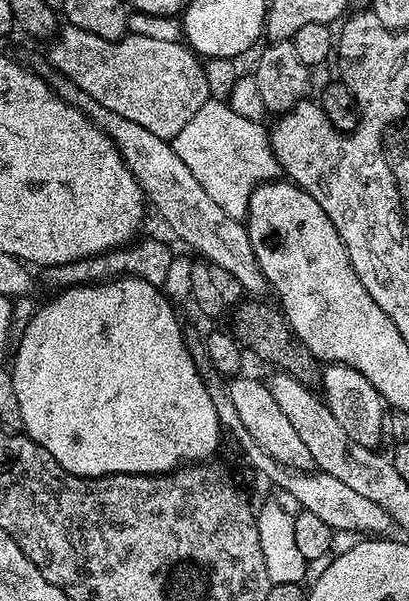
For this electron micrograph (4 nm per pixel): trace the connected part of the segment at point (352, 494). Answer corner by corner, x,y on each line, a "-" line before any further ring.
249,448
245,459
248,465
257,472
265,475
266,479
275,486
289,493
301,506
302,510
315,514
323,523
334,531
355,531
365,535
383,535
393,522
385,509
371,499
364,499
363,495
352,490
347,483
340,482
336,477
320,471
304,471
283,464
279,464
273,456
267,455
261,448

